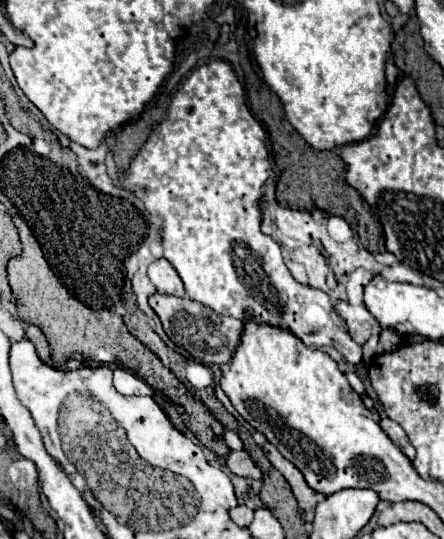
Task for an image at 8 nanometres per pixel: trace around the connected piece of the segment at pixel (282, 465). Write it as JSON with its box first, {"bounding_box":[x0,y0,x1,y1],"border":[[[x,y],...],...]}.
{"bounding_box":[262,443,318,523],"border":[[[266,443],[266,445],[262,445],[262,449],[264,449],[266,457],[270,459],[270,463],[272,463],[272,465],[286,477],[286,481],[290,483],[292,493],[294,493],[294,497],[298,499],[298,505],[300,505],[300,511],[302,511],[302,519],[308,521],[308,523],[312,523],[314,507],[316,507],[316,503],[318,503],[316,491],[308,487],[304,475],[302,475],[288,459],[284,459],[284,457],[276,451],[274,445]]]}

